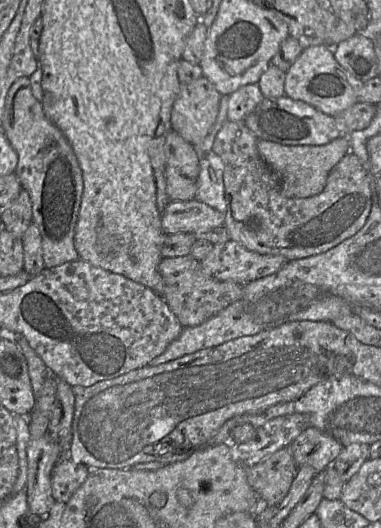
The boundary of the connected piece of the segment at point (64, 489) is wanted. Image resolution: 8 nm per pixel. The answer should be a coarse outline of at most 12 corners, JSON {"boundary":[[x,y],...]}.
{"boundary":[[62,458],[52,471],[55,501],[68,503],[90,468]]}

